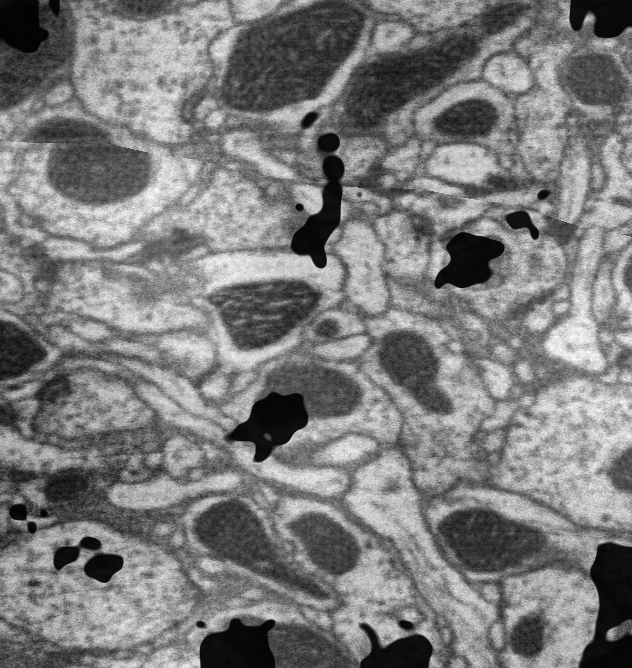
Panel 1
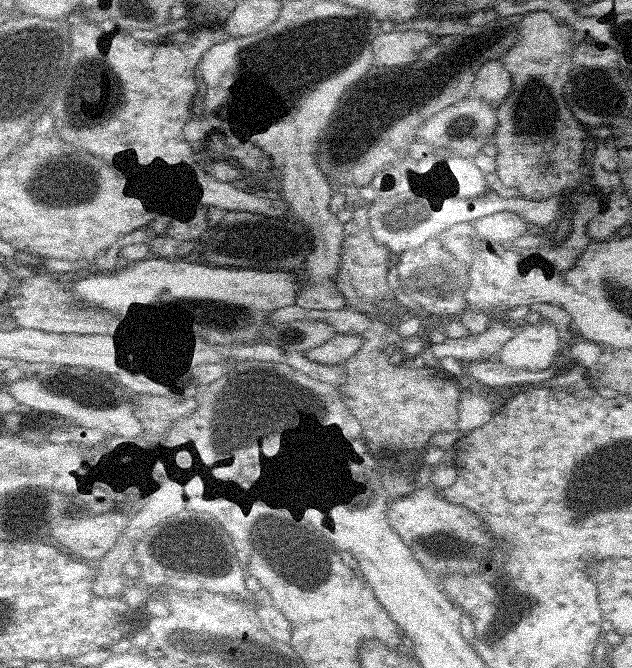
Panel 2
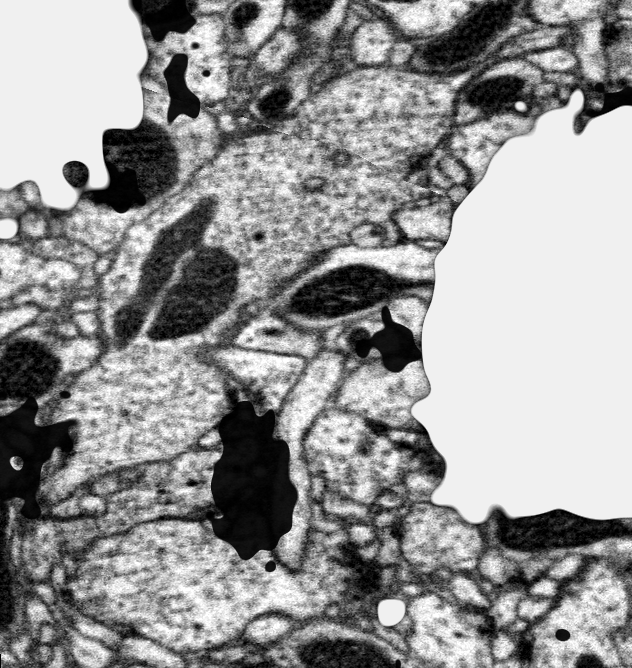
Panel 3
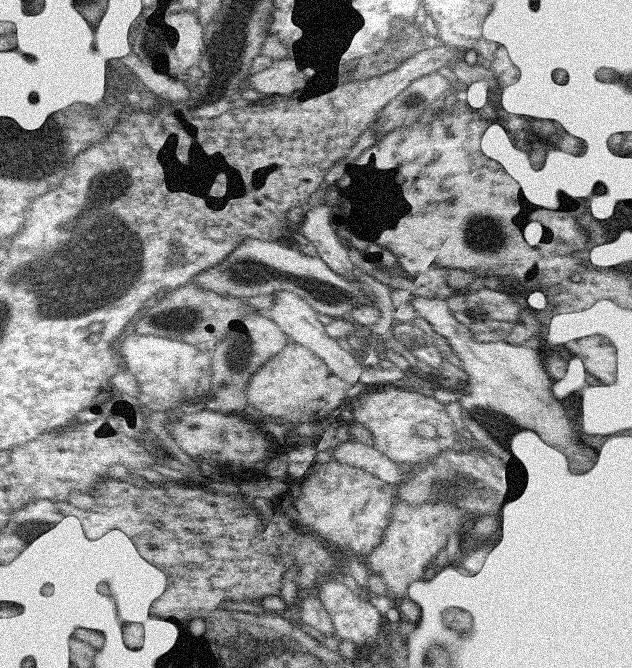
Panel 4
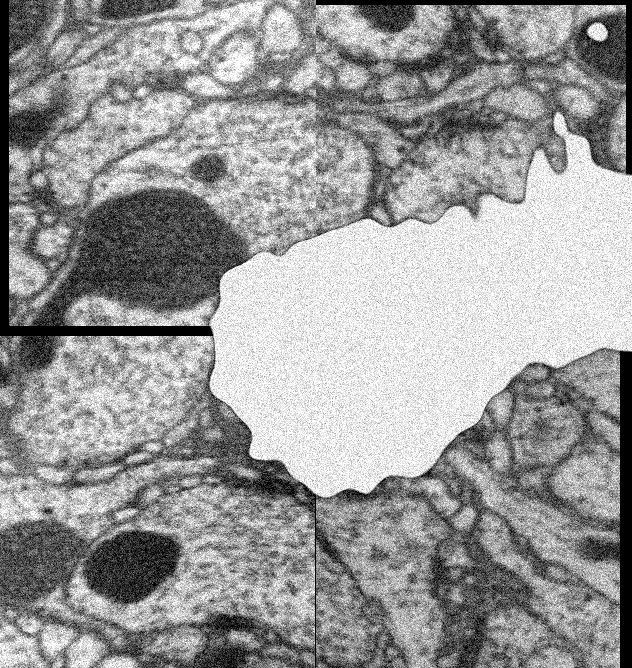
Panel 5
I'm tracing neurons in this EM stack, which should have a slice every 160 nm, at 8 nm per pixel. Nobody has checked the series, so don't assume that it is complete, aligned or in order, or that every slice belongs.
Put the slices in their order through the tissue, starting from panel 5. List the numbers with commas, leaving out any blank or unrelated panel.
5, 4, 3, 1, 2

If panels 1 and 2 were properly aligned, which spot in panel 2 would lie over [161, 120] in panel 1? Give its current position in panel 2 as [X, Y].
[153, 139]

